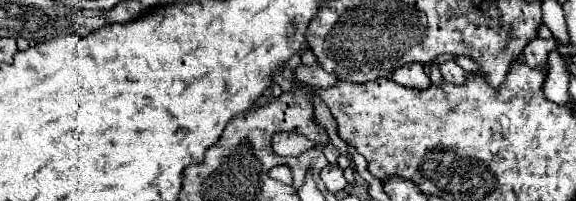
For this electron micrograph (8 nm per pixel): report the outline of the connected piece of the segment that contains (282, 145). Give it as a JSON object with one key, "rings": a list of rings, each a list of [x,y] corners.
{"rings":[[[280,132],[272,138],[272,149],[281,156],[296,157],[313,146],[312,141],[295,133]]]}

